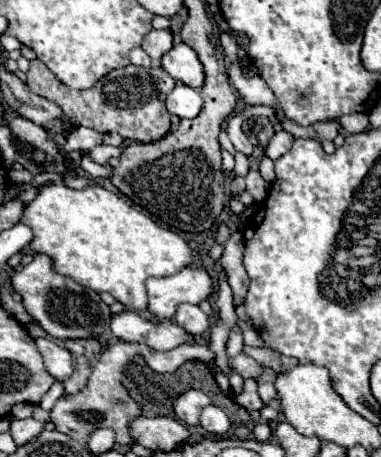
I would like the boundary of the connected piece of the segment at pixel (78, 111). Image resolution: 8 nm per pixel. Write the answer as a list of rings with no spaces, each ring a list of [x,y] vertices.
[[[34,59],[30,61],[26,83],[34,93],[58,103],[76,125],[86,125],[100,133],[116,131],[120,137],[134,139],[140,143],[158,141],[170,131],[170,113],[164,107],[164,99],[174,89],[176,81],[162,67],[128,65],[110,71],[92,89],[76,91],[58,81],[58,77],[42,61]]]

